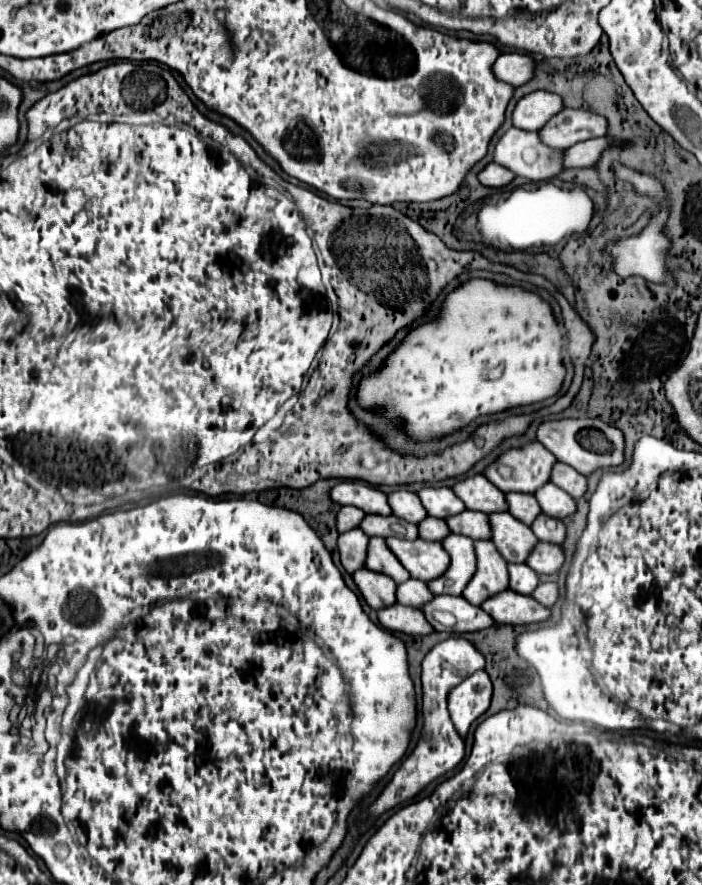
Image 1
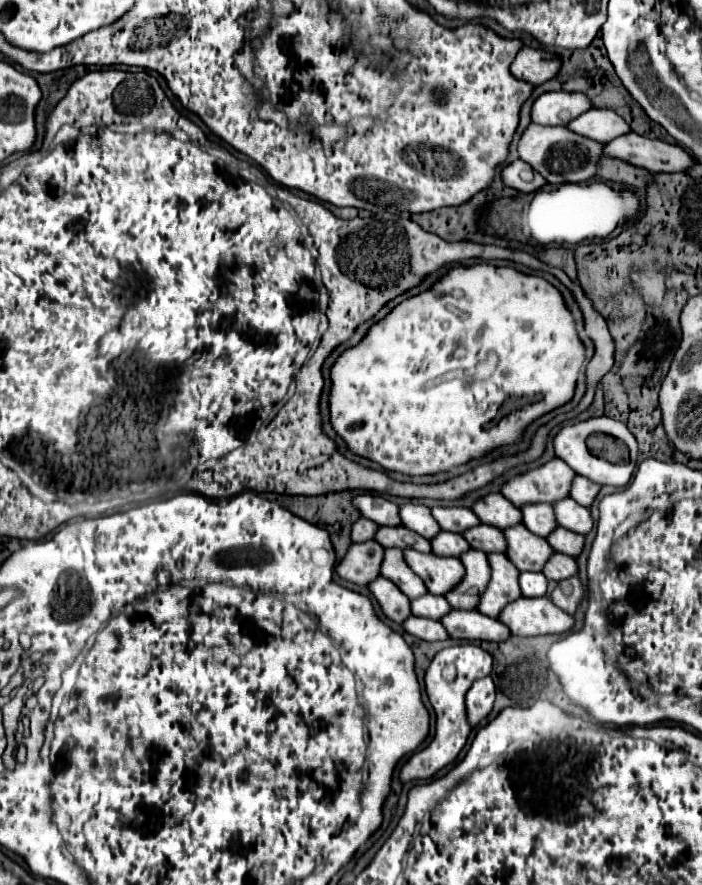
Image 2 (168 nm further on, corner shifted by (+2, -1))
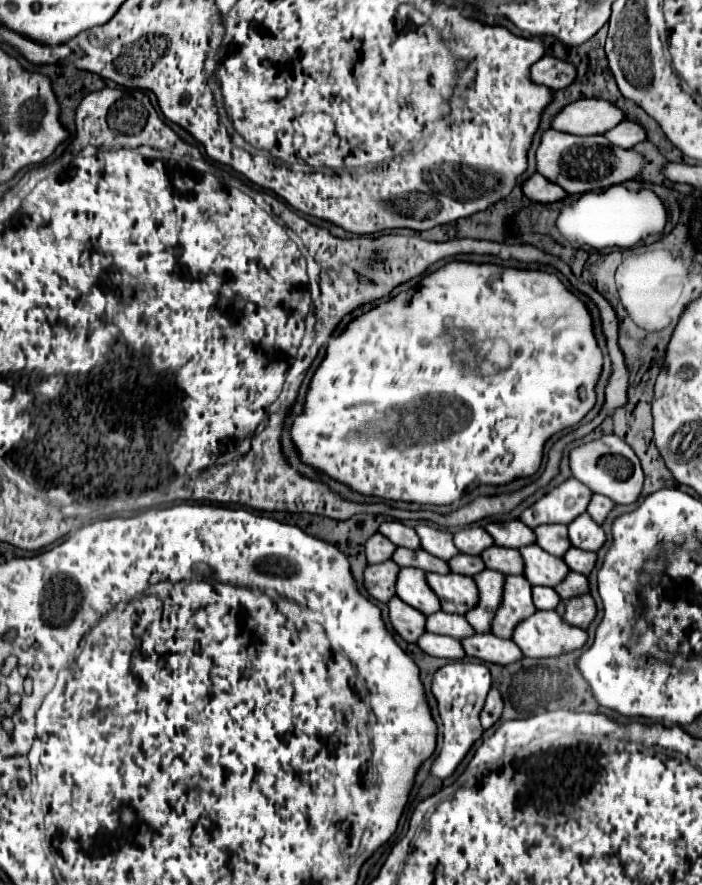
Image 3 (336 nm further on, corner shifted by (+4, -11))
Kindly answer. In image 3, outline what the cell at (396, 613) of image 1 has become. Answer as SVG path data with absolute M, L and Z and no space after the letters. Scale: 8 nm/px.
M425 632L417 644L429 656L447 658L447 660L461 660L461 658L465 658L465 650L463 650L461 642L457 638L451 638L451 636L439 636L439 634Z

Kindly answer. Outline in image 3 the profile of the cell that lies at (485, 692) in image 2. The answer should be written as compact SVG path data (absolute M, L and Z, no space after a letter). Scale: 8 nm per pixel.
M491 690L489 696L487 696L487 702L485 702L485 708L481 712L481 724L483 728L491 728L499 718L501 718L501 712L503 712L503 698L501 698L501 692L499 690Z

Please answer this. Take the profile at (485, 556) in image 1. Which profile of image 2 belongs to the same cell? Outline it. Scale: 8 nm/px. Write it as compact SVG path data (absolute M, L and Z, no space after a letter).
M491 552L487 554L487 558L491 566L491 580L479 598L477 610L481 614L497 618L497 614L503 610L505 604L521 596L517 582L519 570L515 570L515 566L511 566L511 562L507 562L507 556L501 552Z

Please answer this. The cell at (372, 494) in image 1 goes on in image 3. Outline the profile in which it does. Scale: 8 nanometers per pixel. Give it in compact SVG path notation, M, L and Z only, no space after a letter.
M389 520L389 522L383 522L379 526L379 532L383 536L387 536L393 544L401 546L401 548L409 548L409 550L421 550L421 542L419 542L419 536L417 532L403 524L403 522L397 522L397 520Z

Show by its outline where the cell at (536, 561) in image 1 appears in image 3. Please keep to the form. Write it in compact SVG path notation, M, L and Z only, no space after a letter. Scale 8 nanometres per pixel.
M569 572L569 576L555 590L563 600L571 600L575 596L587 594L589 592L589 582L587 582L587 576L579 574L579 572Z

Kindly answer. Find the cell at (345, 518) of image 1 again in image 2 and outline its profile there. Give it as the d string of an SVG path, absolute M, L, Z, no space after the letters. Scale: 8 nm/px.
M359 518L353 526L351 526L351 540L353 542L365 542L371 540L375 536L375 528L377 524L367 520L367 518Z

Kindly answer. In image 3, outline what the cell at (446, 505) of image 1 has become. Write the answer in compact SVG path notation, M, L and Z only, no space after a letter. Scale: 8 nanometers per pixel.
M463 528L455 534L455 546L463 552L463 554L471 554L471 556L479 556L483 550L487 550L489 546L493 546L493 538L485 532L485 528Z

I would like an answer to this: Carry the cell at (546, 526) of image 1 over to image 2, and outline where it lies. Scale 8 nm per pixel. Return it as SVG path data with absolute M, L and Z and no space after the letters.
M557 526L547 536L547 542L549 542L549 546L553 550L563 552L563 554L569 554L569 556L577 556L581 552L581 548L583 548L583 536L571 532L571 530L565 530L563 526Z

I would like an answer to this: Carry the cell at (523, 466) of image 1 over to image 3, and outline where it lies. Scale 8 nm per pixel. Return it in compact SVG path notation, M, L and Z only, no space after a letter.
M569 478L551 494L527 508L521 514L521 522L525 522L529 528L537 528L539 524L571 524L587 510L591 496L593 492L585 484Z

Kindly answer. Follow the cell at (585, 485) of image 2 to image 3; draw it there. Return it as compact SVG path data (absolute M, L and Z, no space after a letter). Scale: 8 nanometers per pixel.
M595 494L593 500L591 500L591 504L589 504L589 508L587 508L587 512L591 514L591 518L593 518L597 524L603 524L605 518L609 516L609 512L611 512L613 508L615 508L615 502L613 502L613 500L609 500L609 498L601 496L601 494Z

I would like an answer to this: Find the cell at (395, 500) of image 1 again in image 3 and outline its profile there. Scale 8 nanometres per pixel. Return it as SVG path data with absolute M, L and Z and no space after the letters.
M419 524L415 530L421 538L421 548L427 550L429 554L433 554L441 560L447 560L447 562L459 554L457 546L453 544L453 534L451 532L445 532L445 530L427 526L427 524Z

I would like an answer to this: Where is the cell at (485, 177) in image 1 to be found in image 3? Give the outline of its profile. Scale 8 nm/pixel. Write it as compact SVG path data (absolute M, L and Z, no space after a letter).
M533 174L525 184L523 184L523 194L533 200L533 202L543 202L543 204L551 204L551 202L559 202L567 196L567 192L555 184L545 180L541 174Z

